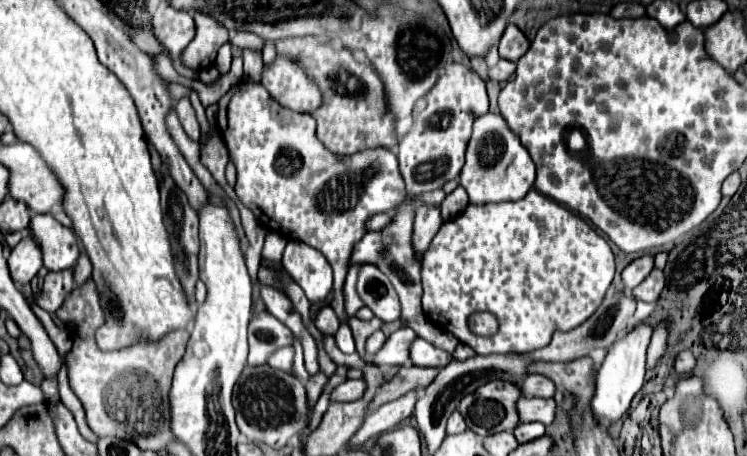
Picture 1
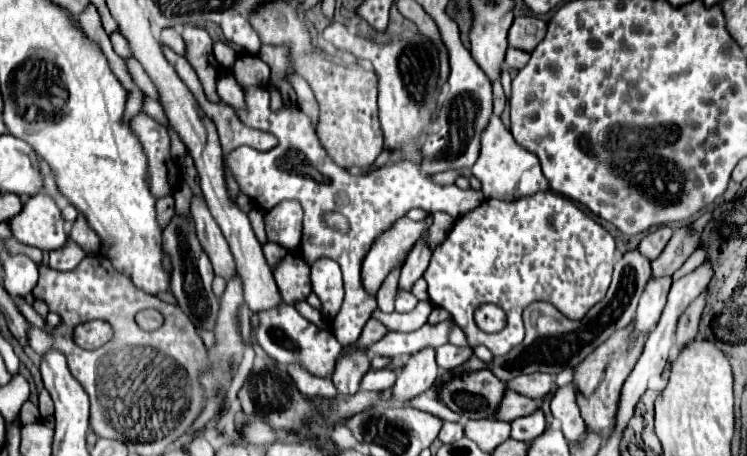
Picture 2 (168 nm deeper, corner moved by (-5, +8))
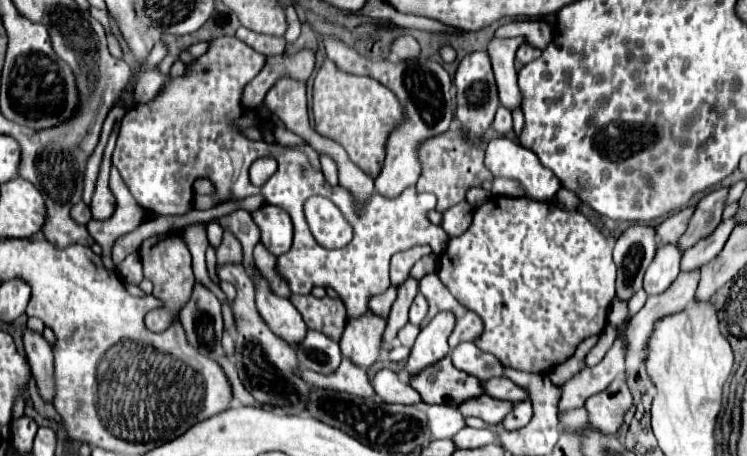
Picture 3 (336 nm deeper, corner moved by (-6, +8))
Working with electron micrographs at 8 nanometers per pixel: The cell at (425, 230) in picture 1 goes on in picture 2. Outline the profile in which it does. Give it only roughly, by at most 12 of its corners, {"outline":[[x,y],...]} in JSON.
{"outline":[[428,230],[406,256],[400,270],[400,288],[412,284],[428,268],[432,250]]}

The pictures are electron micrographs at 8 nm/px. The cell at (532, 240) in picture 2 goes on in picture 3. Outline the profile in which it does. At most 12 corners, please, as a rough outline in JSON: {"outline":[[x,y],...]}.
{"outline":[[491,196],[439,256],[503,366],[547,374],[607,324],[607,238]]}

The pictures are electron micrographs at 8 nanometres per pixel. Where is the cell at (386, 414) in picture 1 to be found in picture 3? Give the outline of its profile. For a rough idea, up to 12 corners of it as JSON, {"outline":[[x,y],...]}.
{"outline":[[439,312],[417,336],[411,376],[449,354],[453,312]]}

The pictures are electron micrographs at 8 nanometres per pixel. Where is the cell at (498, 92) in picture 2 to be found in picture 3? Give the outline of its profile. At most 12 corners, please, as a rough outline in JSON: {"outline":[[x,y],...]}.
{"outline":[[499,106],[493,128],[499,134],[513,130],[511,112]]}

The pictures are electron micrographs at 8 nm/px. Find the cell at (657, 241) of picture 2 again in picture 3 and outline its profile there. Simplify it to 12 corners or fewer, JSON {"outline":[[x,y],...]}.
{"outline":[[695,204],[671,214],[657,226],[659,242],[677,242],[685,234]]}

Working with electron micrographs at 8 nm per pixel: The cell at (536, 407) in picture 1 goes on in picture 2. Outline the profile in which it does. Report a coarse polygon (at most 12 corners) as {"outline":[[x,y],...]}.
{"outline":[[508,390],[500,416],[512,422],[516,418],[530,416],[542,400],[522,396]]}

